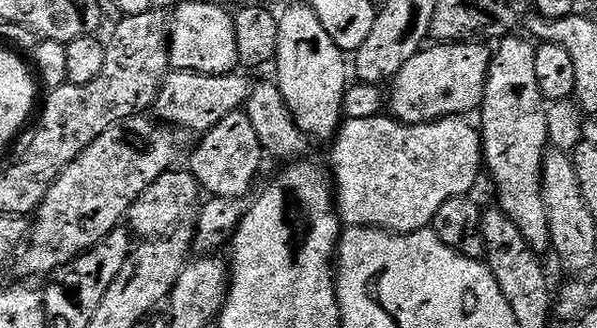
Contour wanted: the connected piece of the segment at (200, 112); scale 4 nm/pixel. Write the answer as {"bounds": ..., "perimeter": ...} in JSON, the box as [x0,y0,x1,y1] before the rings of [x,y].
{"bounds":[154,72,250,132],"perimeter":[[[172,72],[162,82],[160,91],[157,94],[154,105],[155,117],[161,123],[167,124],[169,127],[177,128],[181,126],[184,130],[200,130],[199,132],[207,132],[213,130],[223,118],[237,113],[247,103],[250,93],[250,82],[240,75],[240,72],[227,74],[197,74],[191,72]]]}

